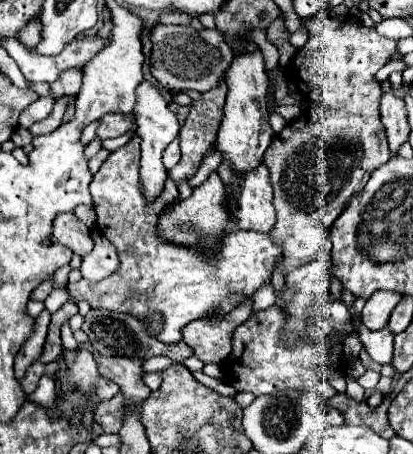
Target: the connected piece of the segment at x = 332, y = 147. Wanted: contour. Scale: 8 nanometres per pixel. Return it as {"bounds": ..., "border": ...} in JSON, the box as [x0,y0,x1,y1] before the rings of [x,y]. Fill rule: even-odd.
{"bounds":[264,16,396,258],"border":[[[310,16],[304,20],[308,30],[308,42],[300,48],[290,64],[284,68],[290,82],[308,98],[312,106],[302,111],[299,120],[292,120],[286,128],[274,136],[274,142],[264,154],[264,162],[270,168],[270,184],[274,188],[274,206],[278,222],[272,230],[274,240],[284,248],[286,258],[312,258],[326,240],[328,230],[356,196],[370,174],[390,160],[386,150],[386,138],[382,138],[380,100],[382,90],[374,74],[388,62],[390,54],[396,52],[396,40],[380,36],[374,28],[366,28],[358,18],[318,18]]]}

